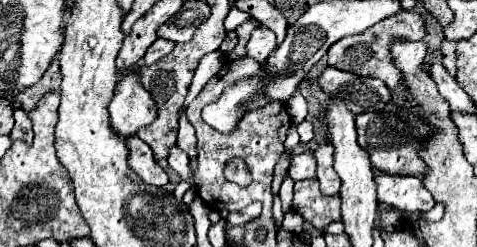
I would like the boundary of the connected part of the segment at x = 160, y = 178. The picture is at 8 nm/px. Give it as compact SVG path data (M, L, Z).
M131 136L125 142L127 142L127 148L129 148L129 164L137 172L137 176L147 184L165 186L169 182L167 172L155 162L151 148L137 136Z

